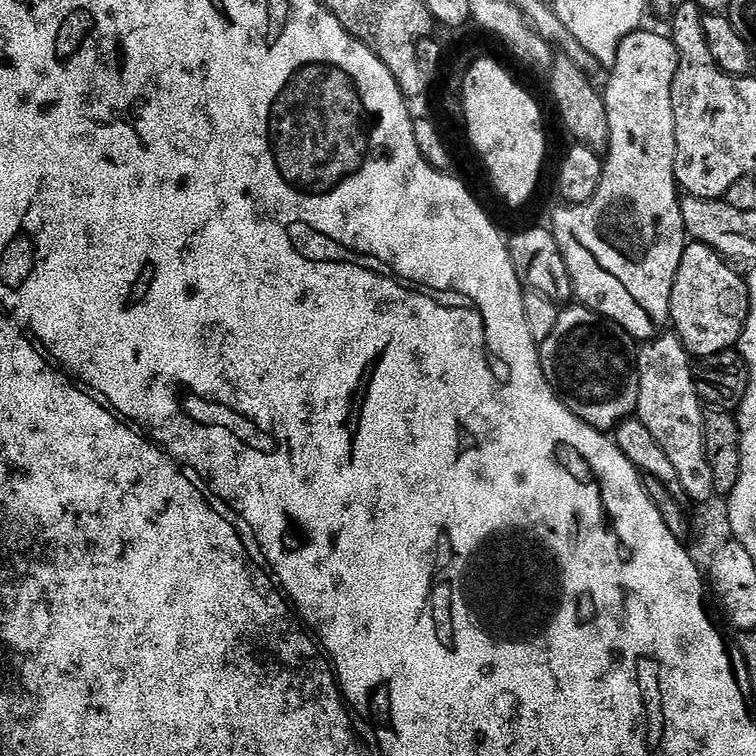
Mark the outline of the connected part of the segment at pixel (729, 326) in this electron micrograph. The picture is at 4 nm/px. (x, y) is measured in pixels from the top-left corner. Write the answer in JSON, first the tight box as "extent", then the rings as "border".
{"extent":[670,242,748,358],"border":[[[695,242],[689,243],[687,247],[685,247],[684,253],[682,254],[682,262],[678,262],[678,274],[674,278],[674,290],[672,291],[672,314],[670,317],[670,324],[674,329],[675,335],[680,337],[681,342],[684,343],[685,348],[688,349],[693,357],[703,358],[706,356],[713,356],[719,352],[727,352],[735,349],[737,345],[739,345],[740,335],[748,321],[748,281],[743,275],[739,276],[732,268],[735,267],[733,267],[729,261],[725,260],[724,257],[719,256],[713,248]]]}

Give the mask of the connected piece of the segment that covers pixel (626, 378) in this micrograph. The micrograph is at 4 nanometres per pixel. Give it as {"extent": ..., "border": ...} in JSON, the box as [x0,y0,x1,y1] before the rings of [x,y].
{"extent":[538,306,638,433],"border":[[[568,306],[560,312],[554,330],[545,341],[538,345],[540,350],[540,365],[546,374],[546,382],[556,392],[566,407],[582,422],[599,432],[611,433],[616,427],[629,419],[638,406],[638,370],[636,369],[637,341],[632,339],[626,330],[618,327],[613,320],[599,316],[583,306]]]}

